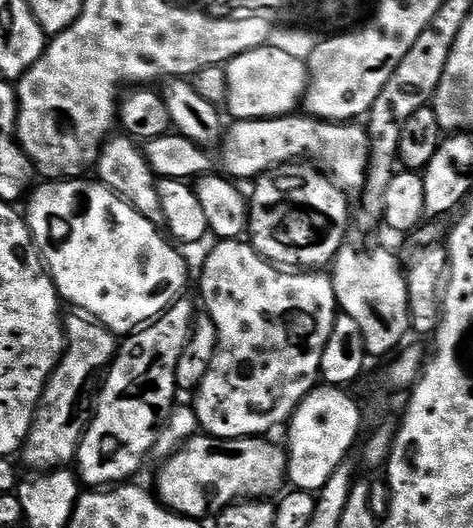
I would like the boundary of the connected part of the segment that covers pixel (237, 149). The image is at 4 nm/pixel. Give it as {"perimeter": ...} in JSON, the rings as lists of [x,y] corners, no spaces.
{"perimeter":[[[308,114],[230,123],[219,145],[220,152],[224,175],[237,182],[252,181],[283,164],[308,162],[340,188],[360,190],[365,187],[369,173],[369,133],[360,123],[319,120]]]}

